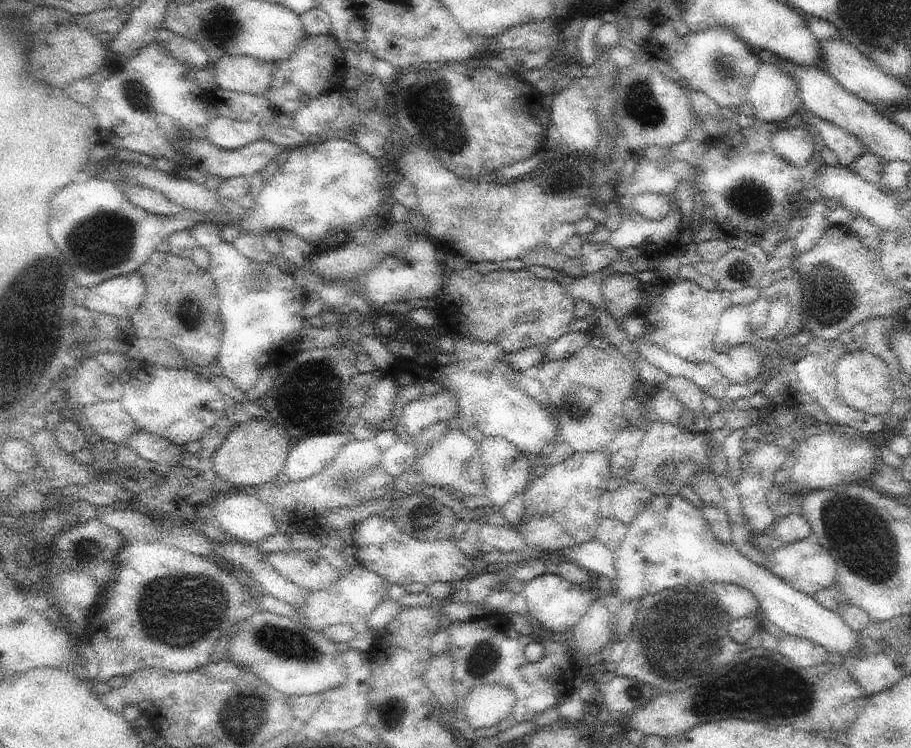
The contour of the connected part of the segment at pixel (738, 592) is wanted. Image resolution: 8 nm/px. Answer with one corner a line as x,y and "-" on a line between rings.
722,582
711,584
710,589
718,596
718,602
731,619
758,618
762,614
756,596
742,586

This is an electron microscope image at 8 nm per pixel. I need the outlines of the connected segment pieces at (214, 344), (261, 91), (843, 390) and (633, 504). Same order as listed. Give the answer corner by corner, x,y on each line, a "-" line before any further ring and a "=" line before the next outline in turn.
154,251
139,273
144,279
147,295
144,304
130,317
133,334
147,339
161,338
177,348
190,366
216,364
223,337
223,322
219,309
219,296
212,275
199,268
192,259
179,257
172,253
=
226,54
213,67
217,87
256,95
267,96
273,73
274,63
241,55
=
853,345
836,364
836,384
839,398
855,410
878,416
888,414
894,406
892,380
890,380
886,362
880,356
857,345
=
626,482
612,494
612,512
616,520
626,524
632,524
636,516
652,502
654,494
652,490
642,486
640,482

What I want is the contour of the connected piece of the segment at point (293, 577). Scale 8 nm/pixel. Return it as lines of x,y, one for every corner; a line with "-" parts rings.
282,550
264,554
264,559
286,580
312,590
326,590
344,575
344,571
324,561
316,551

